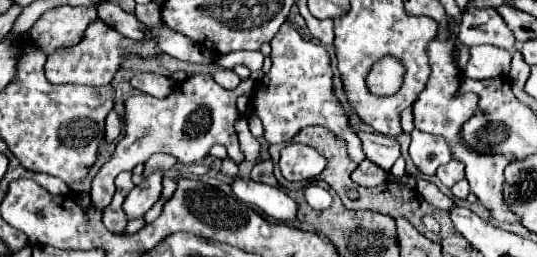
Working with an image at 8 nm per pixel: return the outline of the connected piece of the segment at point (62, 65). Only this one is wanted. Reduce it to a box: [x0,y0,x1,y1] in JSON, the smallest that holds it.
[44,20,160,86]

